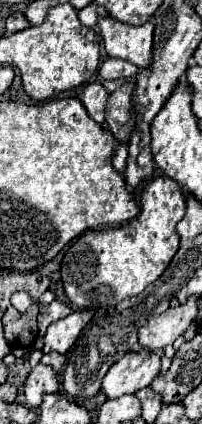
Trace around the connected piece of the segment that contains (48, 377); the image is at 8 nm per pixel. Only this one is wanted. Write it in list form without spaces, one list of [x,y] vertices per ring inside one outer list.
[[[37,364],[25,380],[25,400],[31,408],[37,408],[41,404],[43,394],[57,392],[57,390],[59,390],[59,378],[55,370],[45,364]]]

